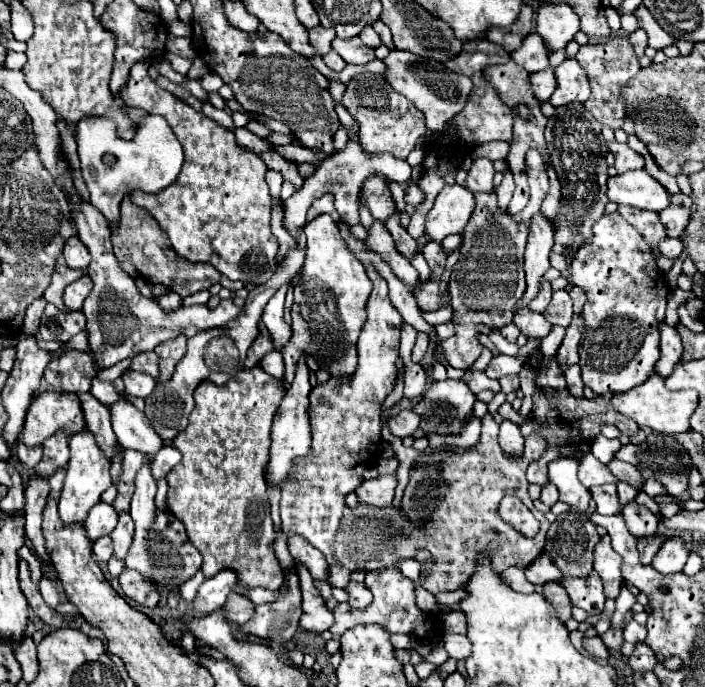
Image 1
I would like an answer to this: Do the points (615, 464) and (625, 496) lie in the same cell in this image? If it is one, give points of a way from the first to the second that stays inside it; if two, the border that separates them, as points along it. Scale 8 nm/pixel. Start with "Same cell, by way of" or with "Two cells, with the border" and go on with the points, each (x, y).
Two cells, with the border (617, 481), (627, 482), (627, 484), (634, 486), (635, 490), (639, 492)

